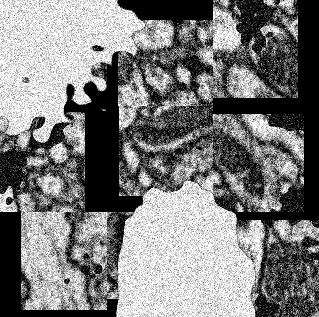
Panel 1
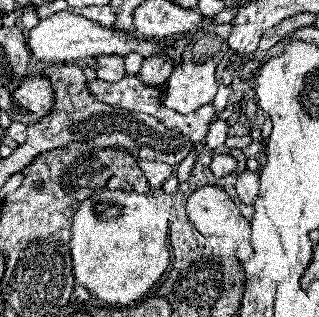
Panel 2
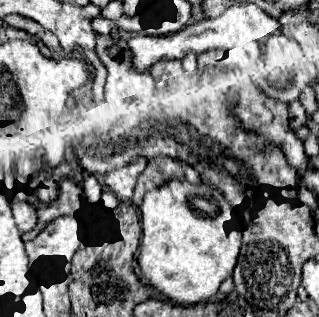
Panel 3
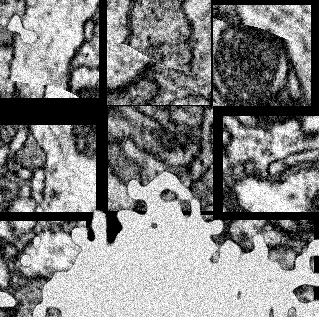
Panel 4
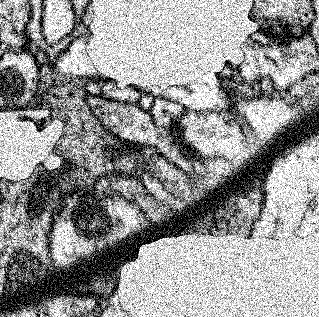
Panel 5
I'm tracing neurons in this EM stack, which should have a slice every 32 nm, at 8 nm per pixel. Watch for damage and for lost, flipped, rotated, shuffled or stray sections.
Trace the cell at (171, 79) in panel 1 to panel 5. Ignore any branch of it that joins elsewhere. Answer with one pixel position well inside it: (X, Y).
(165, 113)

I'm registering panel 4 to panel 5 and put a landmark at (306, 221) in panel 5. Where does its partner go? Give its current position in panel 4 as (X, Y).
(70, 20)

